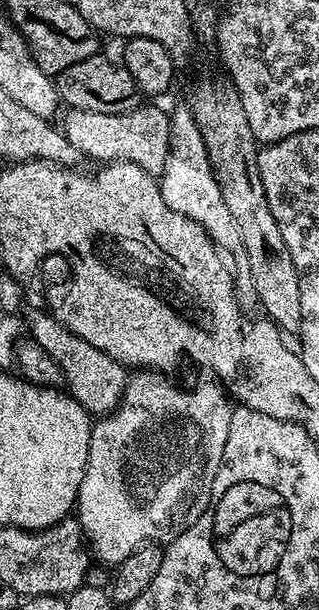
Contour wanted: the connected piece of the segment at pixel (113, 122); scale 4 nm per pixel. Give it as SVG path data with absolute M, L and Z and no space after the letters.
M139 106L131 112L121 112L120 114L100 114L99 112L85 112L83 108L70 108L67 116L63 115L60 120L62 132L76 146L76 150L83 156L91 156L97 162L114 162L127 160L136 166L140 166L151 174L161 173L165 165L165 159L169 152L169 128L170 117L166 112L162 113L158 108L145 108Z

